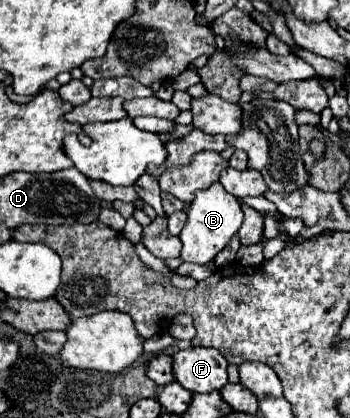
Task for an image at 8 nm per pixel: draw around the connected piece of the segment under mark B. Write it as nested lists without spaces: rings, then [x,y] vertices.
[[[214,182],[208,190],[198,190],[194,202],[190,204],[188,212],[188,222],[184,230],[180,232],[182,240],[182,254],[180,258],[186,262],[196,262],[196,264],[206,264],[216,258],[216,254],[230,242],[230,238],[238,232],[242,226],[242,206],[240,200],[236,200],[232,194],[226,194],[222,182]]]

